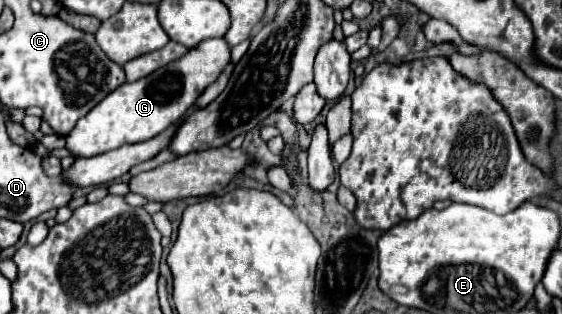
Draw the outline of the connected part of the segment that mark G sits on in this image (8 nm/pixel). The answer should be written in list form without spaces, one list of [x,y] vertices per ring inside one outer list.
[[[223,38],[203,40],[197,48],[191,48],[183,60],[167,64],[137,82],[125,82],[105,96],[105,100],[85,114],[65,136],[65,148],[73,156],[97,156],[125,144],[137,144],[159,136],[185,116],[185,112],[193,106],[193,100],[197,100],[197,96],[221,76],[229,62],[231,48]]]

